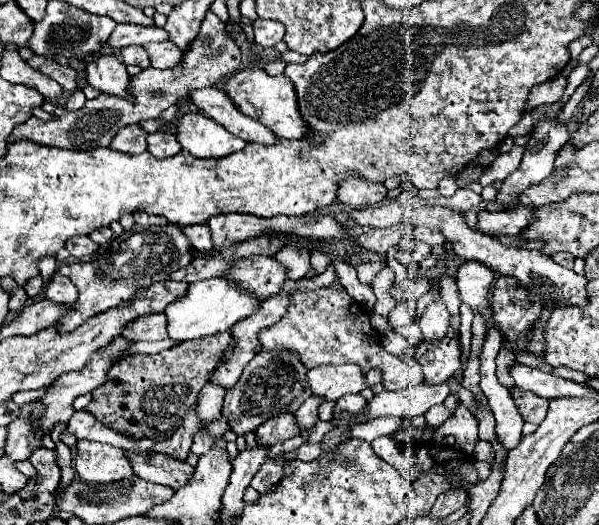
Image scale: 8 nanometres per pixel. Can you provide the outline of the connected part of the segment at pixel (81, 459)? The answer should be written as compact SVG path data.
M78 439L76 449L76 471L88 483L112 483L134 475L124 449L88 439Z

